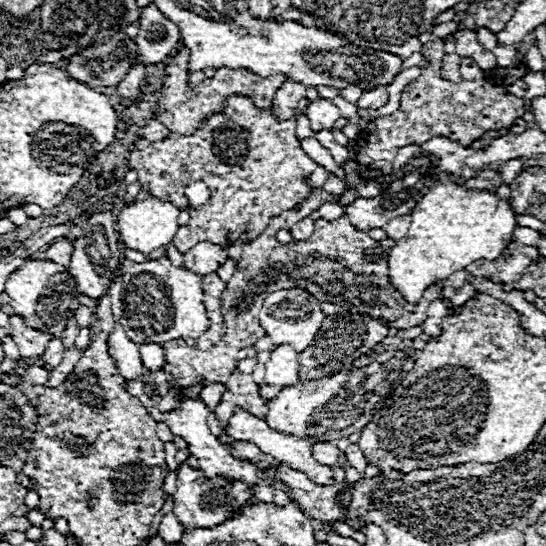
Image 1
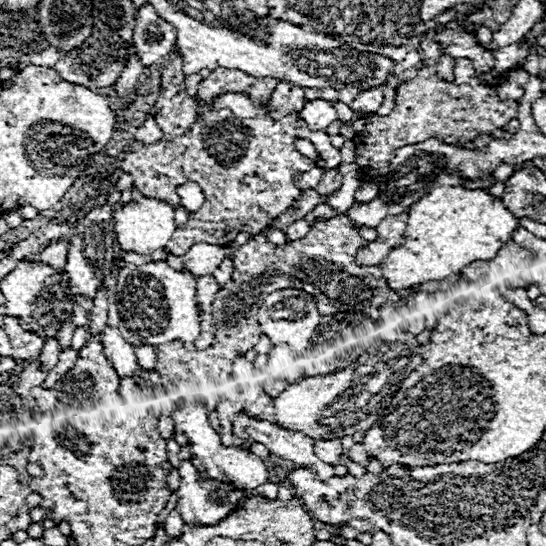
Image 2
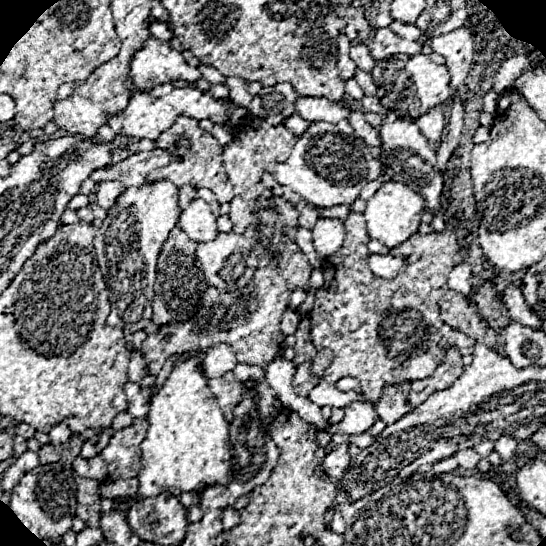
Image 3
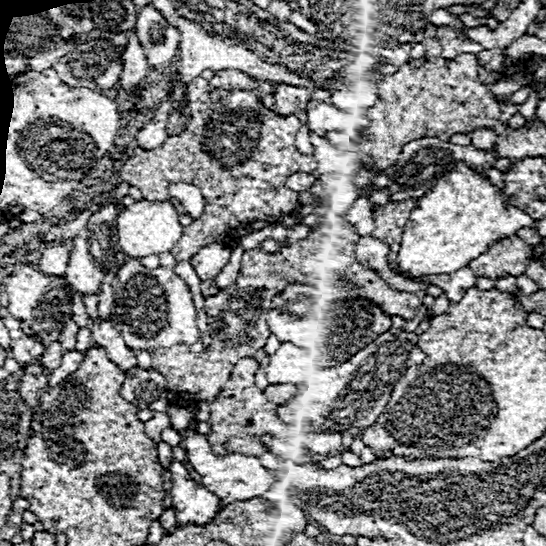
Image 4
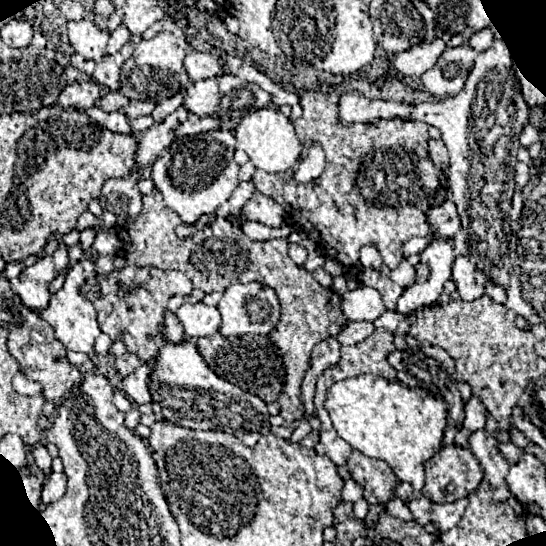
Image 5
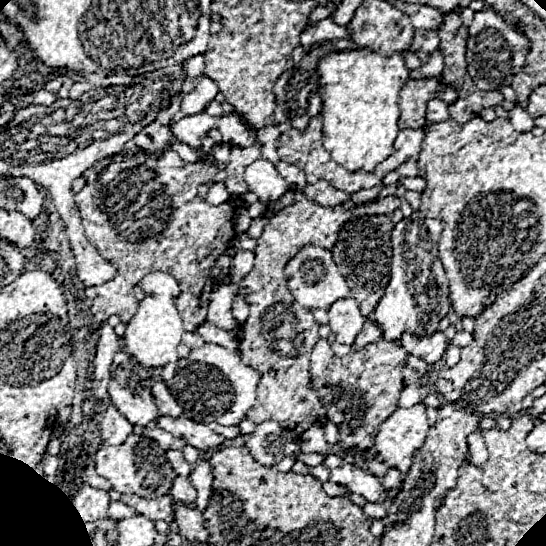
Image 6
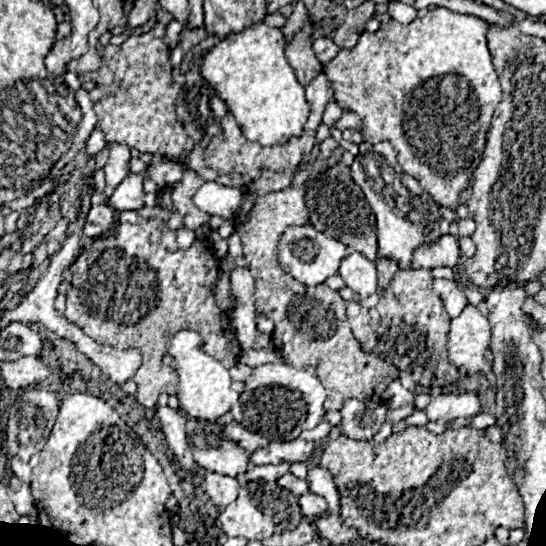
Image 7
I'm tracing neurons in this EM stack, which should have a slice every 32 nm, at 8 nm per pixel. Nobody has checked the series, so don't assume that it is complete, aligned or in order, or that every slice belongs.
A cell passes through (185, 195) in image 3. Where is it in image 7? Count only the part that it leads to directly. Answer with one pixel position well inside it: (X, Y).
(387, 266)

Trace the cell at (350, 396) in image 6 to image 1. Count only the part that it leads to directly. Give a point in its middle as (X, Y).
(241, 392)

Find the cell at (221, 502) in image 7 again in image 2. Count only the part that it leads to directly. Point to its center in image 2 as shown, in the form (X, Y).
(55, 255)

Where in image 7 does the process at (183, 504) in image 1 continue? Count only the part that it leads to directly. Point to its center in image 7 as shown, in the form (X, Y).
(445, 409)

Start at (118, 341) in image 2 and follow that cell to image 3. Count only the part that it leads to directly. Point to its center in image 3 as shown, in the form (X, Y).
(312, 110)

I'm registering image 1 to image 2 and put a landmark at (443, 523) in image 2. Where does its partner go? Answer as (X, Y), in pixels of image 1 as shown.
(439, 524)

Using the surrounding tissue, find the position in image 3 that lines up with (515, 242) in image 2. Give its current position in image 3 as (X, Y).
(132, 477)

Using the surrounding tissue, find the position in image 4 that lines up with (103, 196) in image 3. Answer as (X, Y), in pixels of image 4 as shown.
(330, 447)

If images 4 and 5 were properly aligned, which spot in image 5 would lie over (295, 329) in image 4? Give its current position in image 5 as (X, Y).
(233, 313)

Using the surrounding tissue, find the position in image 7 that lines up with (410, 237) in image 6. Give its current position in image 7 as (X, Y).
(370, 169)

